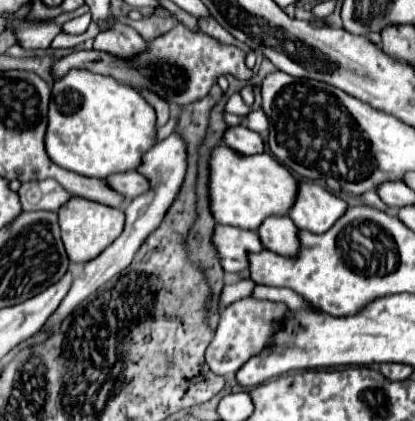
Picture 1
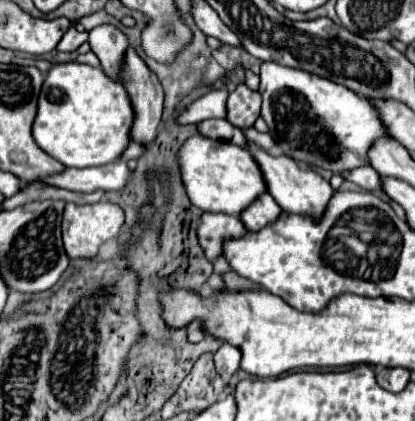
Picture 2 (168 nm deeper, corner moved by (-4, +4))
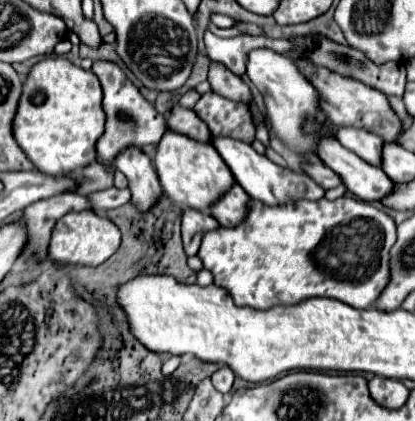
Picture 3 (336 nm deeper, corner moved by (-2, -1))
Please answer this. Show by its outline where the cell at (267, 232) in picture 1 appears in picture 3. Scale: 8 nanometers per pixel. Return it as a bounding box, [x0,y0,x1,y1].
[211,185,251,227]

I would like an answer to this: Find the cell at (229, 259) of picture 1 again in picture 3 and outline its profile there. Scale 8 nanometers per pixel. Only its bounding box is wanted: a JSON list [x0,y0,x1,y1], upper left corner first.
[183,209,219,255]

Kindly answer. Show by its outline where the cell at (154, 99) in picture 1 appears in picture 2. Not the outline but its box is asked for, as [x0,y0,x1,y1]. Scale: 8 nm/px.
[123,48,163,146]

